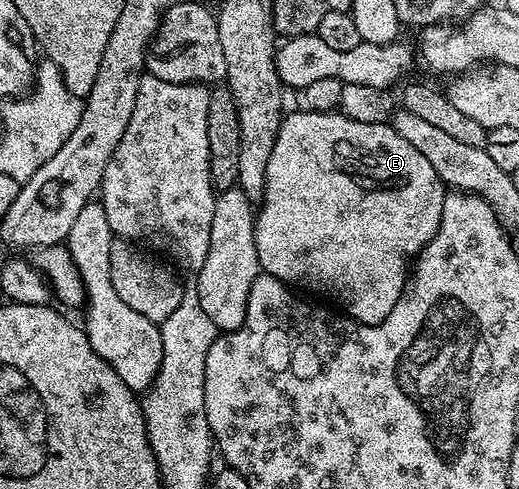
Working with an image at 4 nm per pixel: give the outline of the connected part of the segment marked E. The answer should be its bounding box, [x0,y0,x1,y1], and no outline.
[255,111,445,325]

